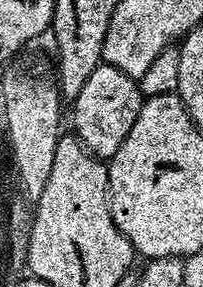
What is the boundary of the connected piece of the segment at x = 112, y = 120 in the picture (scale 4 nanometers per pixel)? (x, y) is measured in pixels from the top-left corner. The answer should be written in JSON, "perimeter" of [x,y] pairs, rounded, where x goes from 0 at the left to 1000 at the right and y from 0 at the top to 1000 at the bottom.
{"perimeter":[[[502,216],[419,282],[399,324],[360,352],[369,373],[369,446],[360,467],[404,491],[409,509],[483,554],[542,561],[557,533],[596,519],[596,491],[635,477],[635,449],[655,449],[655,422],[675,422],[675,394],[695,394],[709,341],[685,317],[670,279],[640,275],[596,240]]]}

